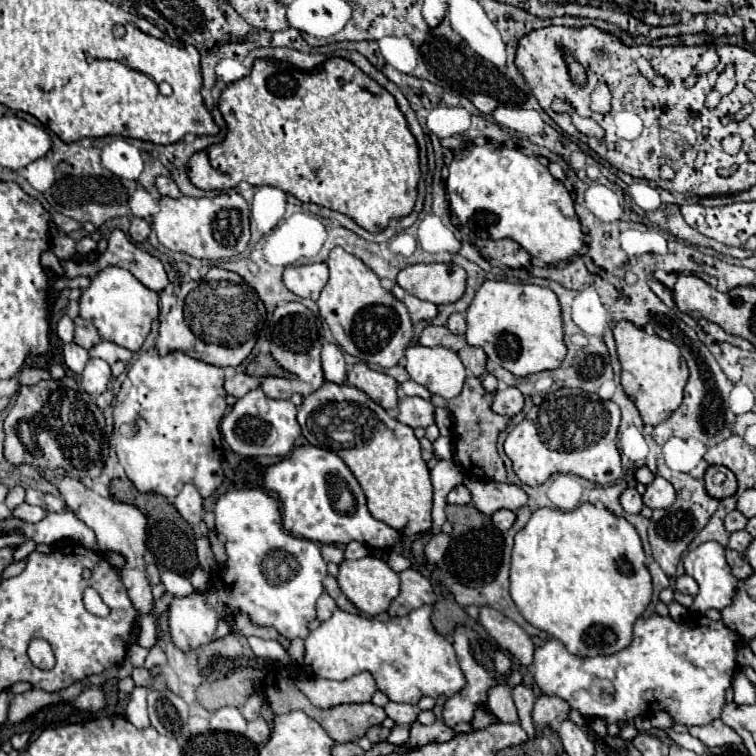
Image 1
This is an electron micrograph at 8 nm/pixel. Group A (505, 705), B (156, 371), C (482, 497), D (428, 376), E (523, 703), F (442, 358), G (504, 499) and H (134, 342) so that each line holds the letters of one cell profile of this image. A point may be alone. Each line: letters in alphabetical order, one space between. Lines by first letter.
A
B
C G
D F
E
H

